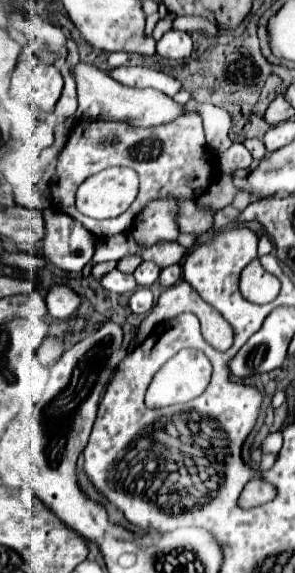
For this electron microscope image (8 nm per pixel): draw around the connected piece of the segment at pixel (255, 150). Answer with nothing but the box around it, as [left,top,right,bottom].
[243,139,267,161]

